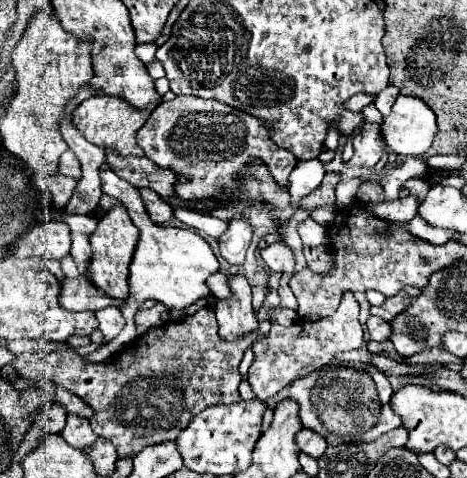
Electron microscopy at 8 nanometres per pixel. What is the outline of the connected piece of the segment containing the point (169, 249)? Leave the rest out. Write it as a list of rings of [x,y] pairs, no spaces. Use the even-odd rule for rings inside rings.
[[[107,162],[101,164],[101,190],[113,198],[117,198],[129,212],[133,224],[139,228],[139,240],[133,252],[133,260],[129,266],[129,296],[127,300],[119,306],[126,320],[126,326],[120,334],[101,347],[99,350],[85,355],[87,362],[97,363],[106,360],[114,354],[123,350],[137,339],[134,316],[137,308],[145,300],[159,300],[165,306],[163,322],[167,322],[169,310],[185,310],[199,298],[209,298],[211,290],[207,288],[207,278],[219,270],[219,262],[211,250],[211,246],[193,230],[181,230],[181,228],[167,228],[167,226],[157,226],[151,222],[151,218],[145,212],[145,206],[141,202],[139,190],[119,178]]]

